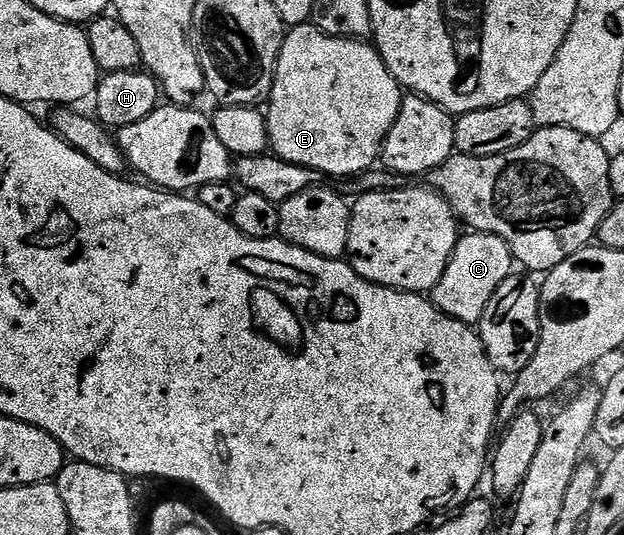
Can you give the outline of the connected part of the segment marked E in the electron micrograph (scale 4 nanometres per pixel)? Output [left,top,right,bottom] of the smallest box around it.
[267,24,403,178]

